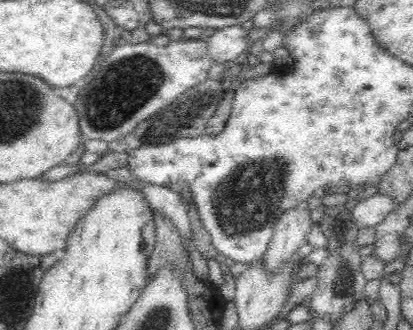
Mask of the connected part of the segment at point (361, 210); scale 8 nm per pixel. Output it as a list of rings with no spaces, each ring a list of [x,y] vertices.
[[[374,195],[351,209],[351,223],[358,230],[378,226],[394,209],[393,200],[386,195]]]

